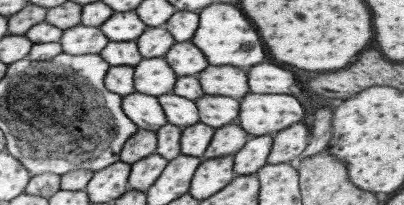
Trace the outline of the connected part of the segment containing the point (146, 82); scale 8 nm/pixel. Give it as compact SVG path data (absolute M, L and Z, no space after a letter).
M164 57L142 58L141 62L134 66L134 87L141 94L149 94L154 97L169 94L174 89L177 79L178 76Z

